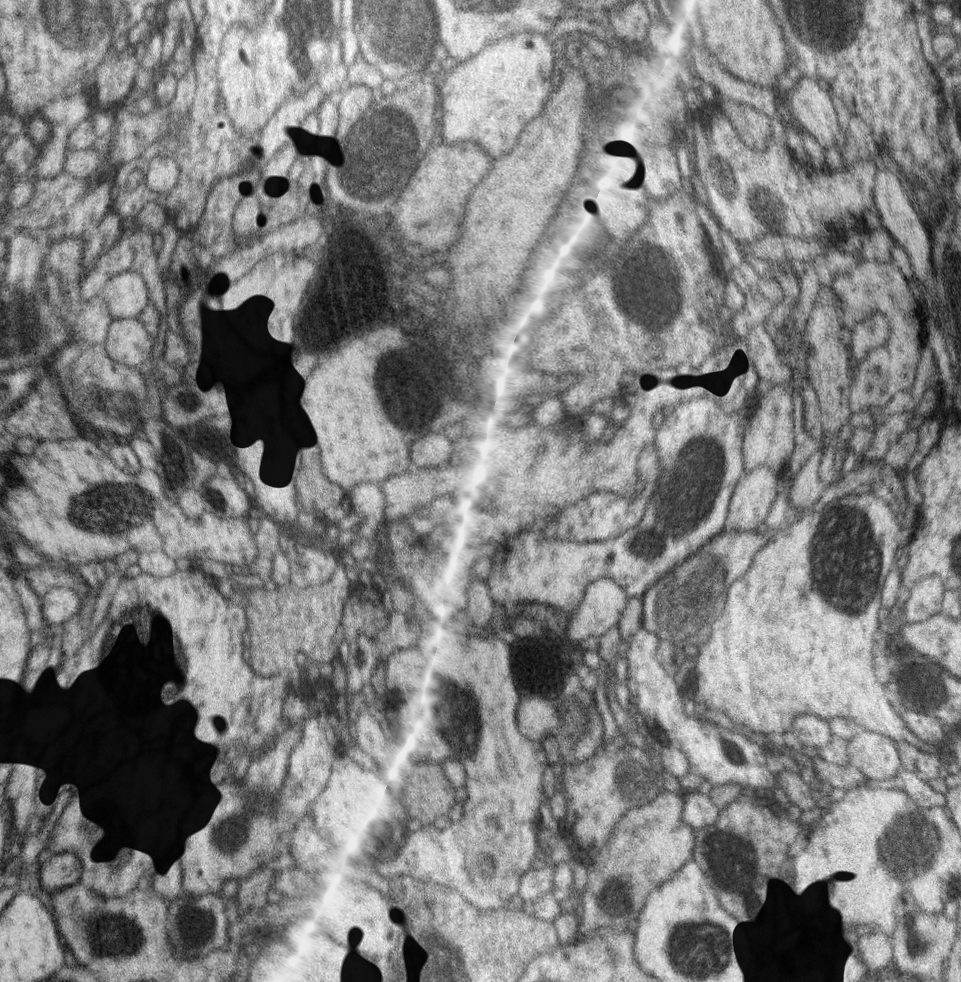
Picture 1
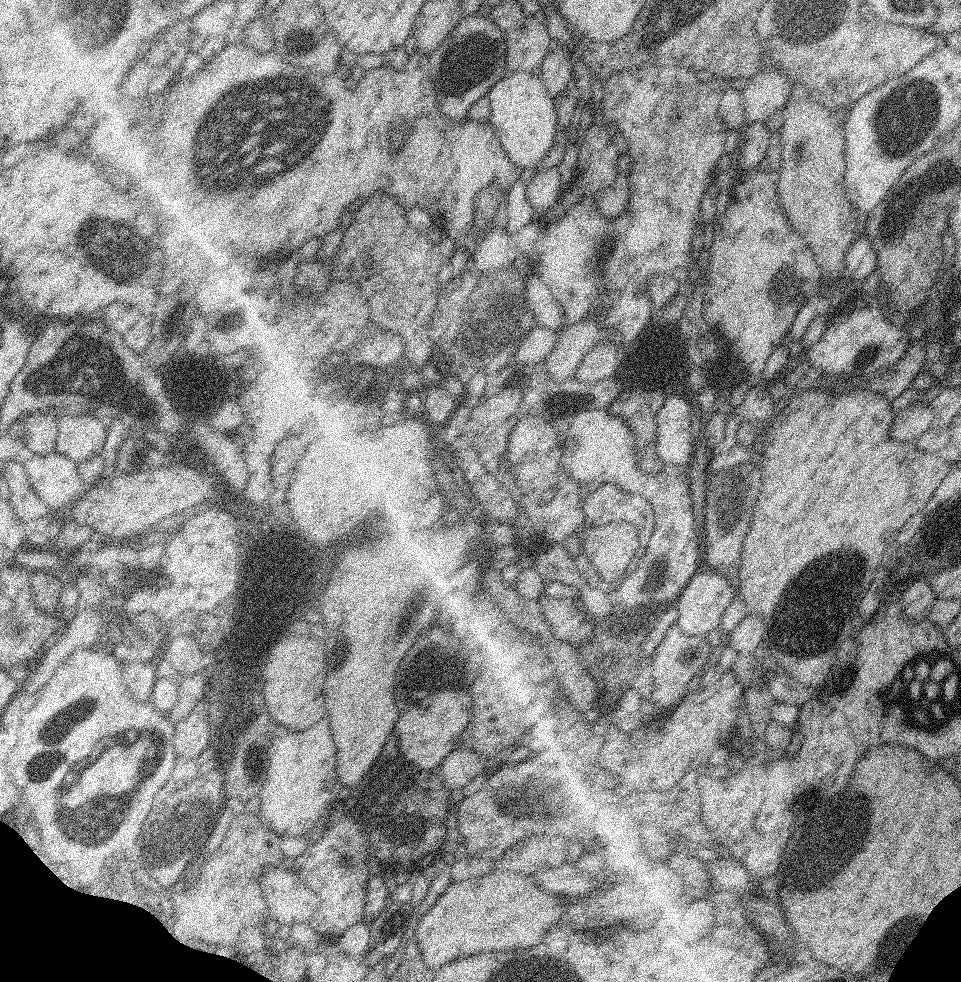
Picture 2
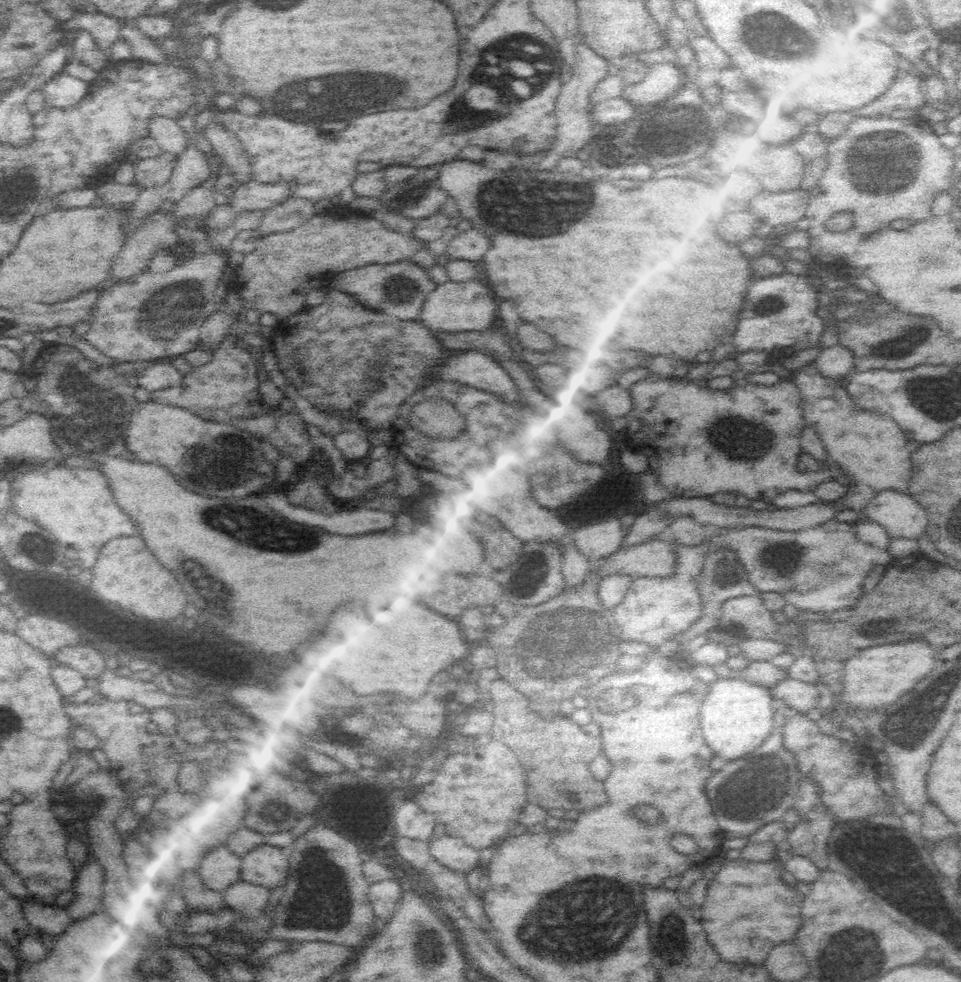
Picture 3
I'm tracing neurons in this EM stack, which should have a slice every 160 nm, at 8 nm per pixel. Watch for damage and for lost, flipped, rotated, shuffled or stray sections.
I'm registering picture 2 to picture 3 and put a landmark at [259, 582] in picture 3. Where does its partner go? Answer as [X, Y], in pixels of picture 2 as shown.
[365, 585]

